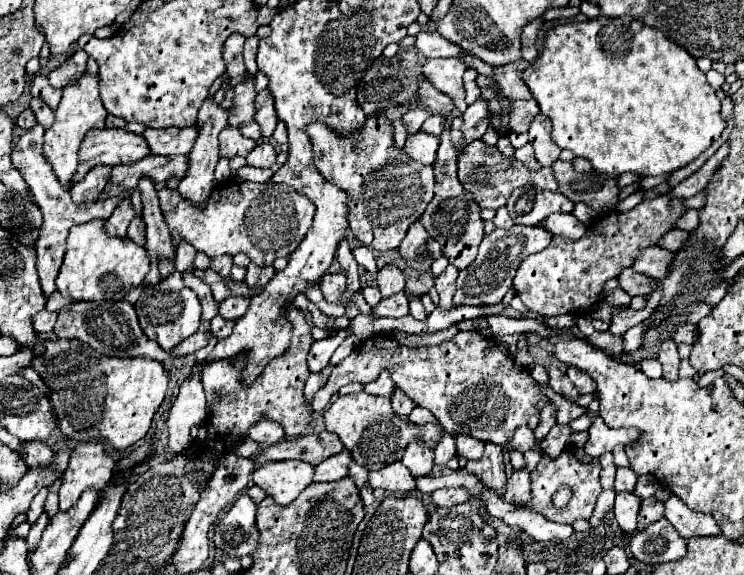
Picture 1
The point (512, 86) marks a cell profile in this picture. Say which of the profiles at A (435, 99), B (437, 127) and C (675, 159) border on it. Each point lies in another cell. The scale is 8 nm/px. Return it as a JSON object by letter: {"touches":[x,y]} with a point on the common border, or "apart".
{"A":"apart","B":"apart","C":{"touches":[525,82]}}

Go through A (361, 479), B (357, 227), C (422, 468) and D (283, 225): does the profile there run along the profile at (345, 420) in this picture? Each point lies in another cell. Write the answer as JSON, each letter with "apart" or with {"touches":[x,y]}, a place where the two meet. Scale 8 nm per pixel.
{"A":{"touches":[361,465]},"B":"apart","C":{"touches":[406,446]},"D":"apart"}

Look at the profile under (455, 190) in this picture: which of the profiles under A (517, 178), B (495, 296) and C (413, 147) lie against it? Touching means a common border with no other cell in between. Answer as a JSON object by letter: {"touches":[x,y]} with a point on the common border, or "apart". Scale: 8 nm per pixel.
{"A":{"touches":[463,186]},"B":{"touches":[476,255]},"C":{"touches":[436,154]}}

